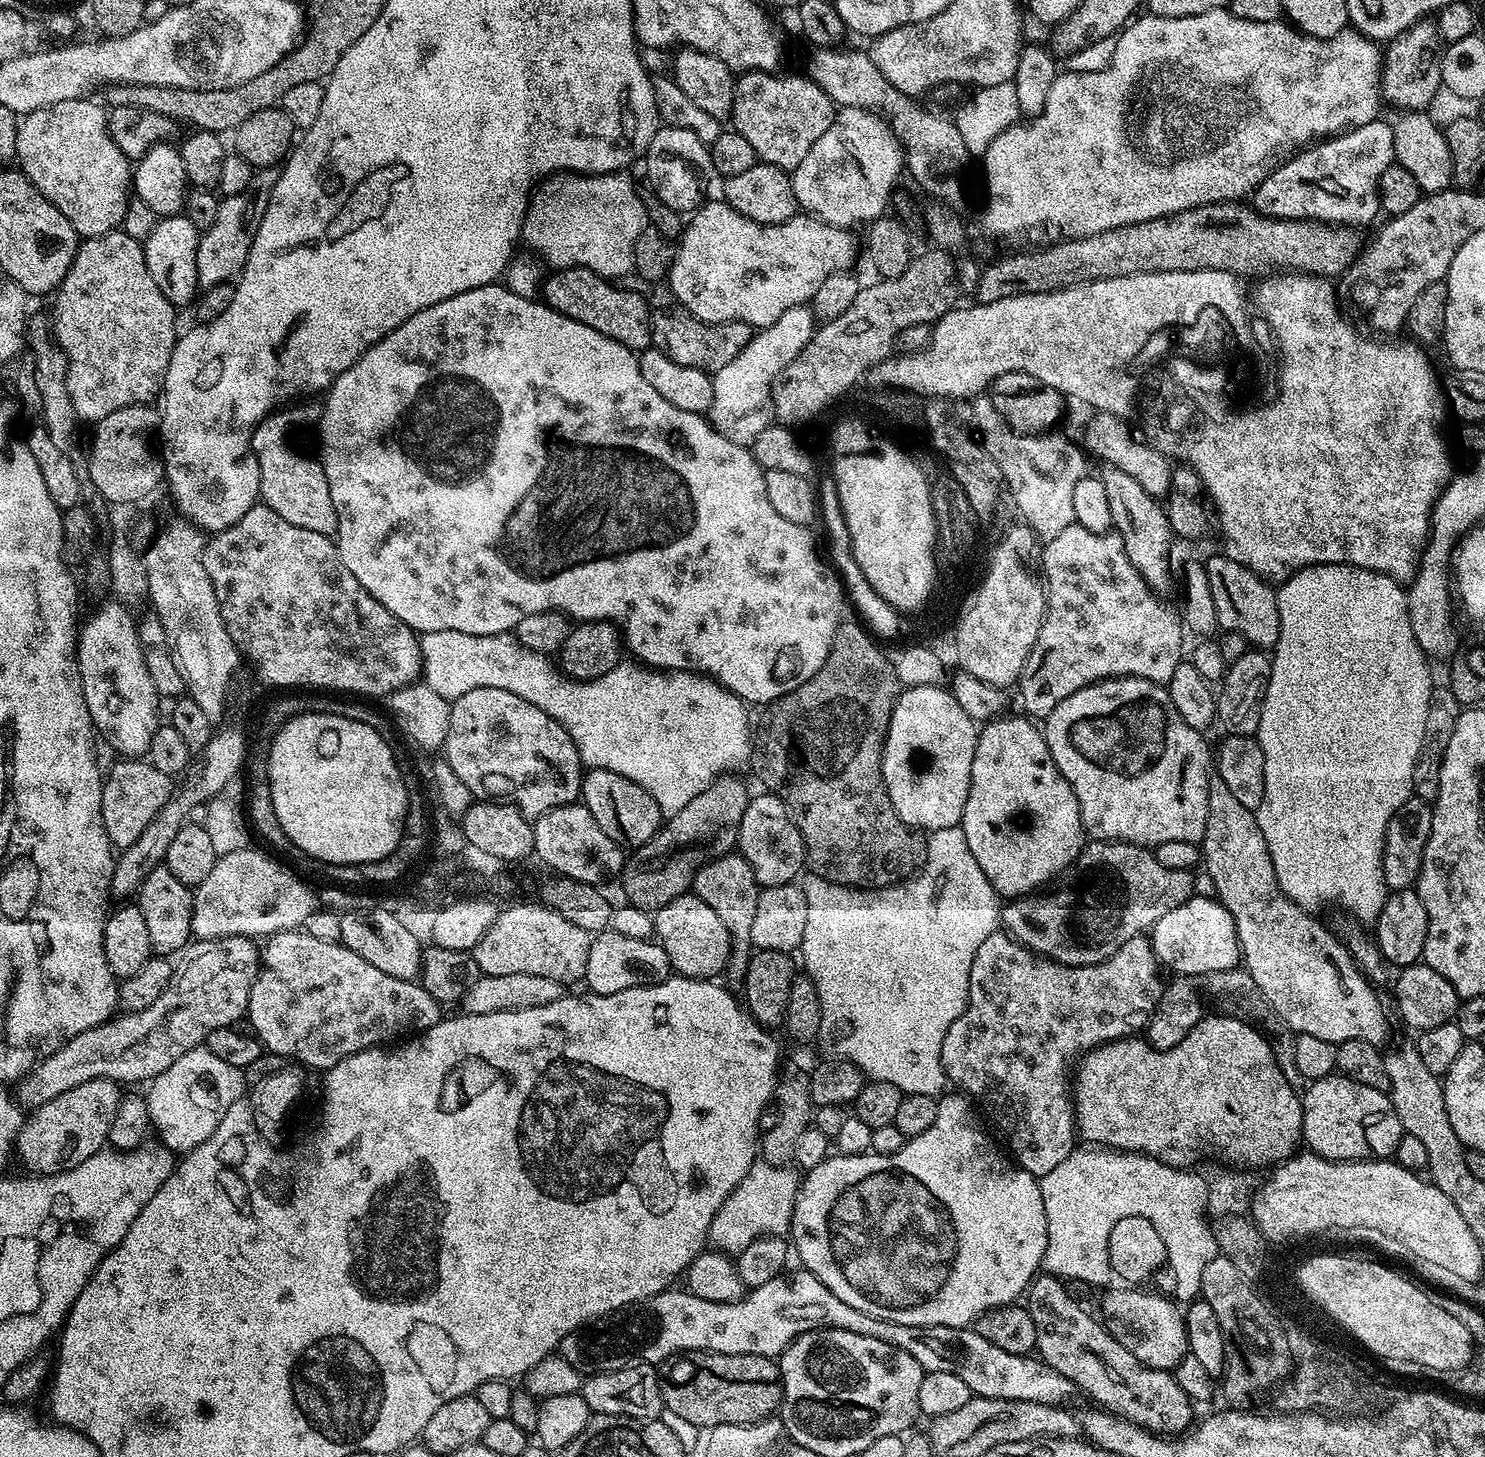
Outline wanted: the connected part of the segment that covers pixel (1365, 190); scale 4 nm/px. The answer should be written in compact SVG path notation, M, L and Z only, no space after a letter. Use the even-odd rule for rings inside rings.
M1377 118L1357 128L1347 129L1323 142L1313 143L1297 151L1288 159L1292 158L1293 160L1286 161L1281 168L1276 166L1269 171L1251 195L1251 207L1263 216L1273 216L1279 220L1320 220L1324 224L1347 224L1349 226L1368 224L1382 212L1380 179L1396 159L1394 127L1391 123L1387 124L1384 118Z

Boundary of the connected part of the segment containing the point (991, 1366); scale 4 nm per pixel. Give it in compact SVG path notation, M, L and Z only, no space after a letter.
M807 1270L799 1271L789 1271L787 1274L775 1276L770 1282L751 1289L741 1300L734 1302L706 1302L706 1298L698 1298L687 1290L662 1291L657 1296L650 1296L638 1304L629 1304L627 1308L619 1308L611 1316L601 1316L599 1320L593 1320L583 1328L566 1334L566 1338L562 1338L560 1343L558 1355L566 1358L566 1362L570 1362L570 1366L574 1366L582 1374L618 1370L637 1362L659 1365L668 1357L681 1352L754 1354L776 1358L802 1334L814 1332L819 1327L841 1328L850 1330L854 1334L866 1334L870 1338L878 1338L878 1342L886 1342L898 1350L906 1350L906 1354L915 1358L925 1372L942 1370L945 1374L955 1374L957 1378L962 1378L962 1382L966 1382L966 1386L970 1386L973 1396L1064 1406L1069 1403L1067 1400L1072 1395L1077 1395L1076 1384L1070 1382L1070 1378L1058 1374L1058 1370L1054 1370L1032 1354L1027 1356L1006 1354L1006 1350L994 1346L994 1342L986 1342L986 1338L982 1338L982 1334L978 1334L975 1327L926 1326L923 1328L902 1326L900 1322L886 1322L882 1318L862 1314L862 1310L854 1310L854 1306L846 1306L842 1298L834 1298L834 1294L830 1294L830 1290L822 1286L822 1282L814 1273Z

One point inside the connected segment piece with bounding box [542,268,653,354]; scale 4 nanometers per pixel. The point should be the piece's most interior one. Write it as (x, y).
(596, 301)

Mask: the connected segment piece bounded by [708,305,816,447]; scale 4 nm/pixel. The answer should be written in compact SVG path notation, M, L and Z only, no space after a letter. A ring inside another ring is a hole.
M805 305L792 307L778 318L778 322L759 329L733 362L728 362L712 376L714 399L708 411L708 420L716 432L735 445L749 447L758 434L773 419L772 383L780 373L801 353L813 336L816 319Z

